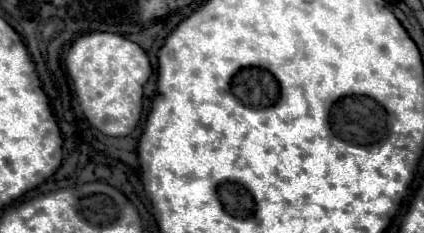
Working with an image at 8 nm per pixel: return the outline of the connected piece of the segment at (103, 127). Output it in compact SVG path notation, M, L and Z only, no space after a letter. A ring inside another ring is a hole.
M91 32L73 42L65 64L85 118L107 136L131 134L143 110L143 84L151 76L151 64L145 50L119 34Z

